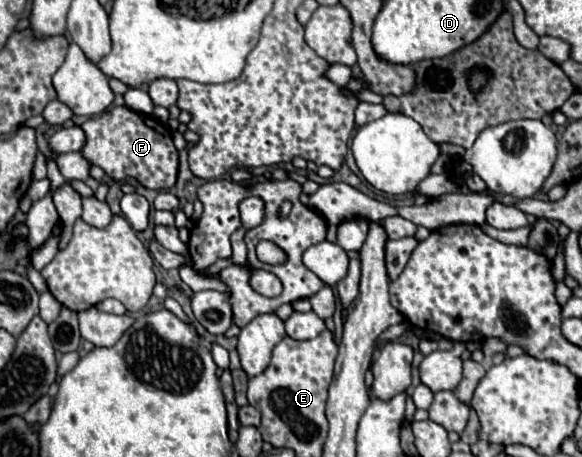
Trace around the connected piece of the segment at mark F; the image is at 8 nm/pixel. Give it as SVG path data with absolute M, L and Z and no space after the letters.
M112 107L100 117L92 117L80 125L86 133L82 155L106 171L118 183L126 179L138 181L146 189L170 189L178 177L178 149L172 143L170 131L154 115L136 113L128 107Z

